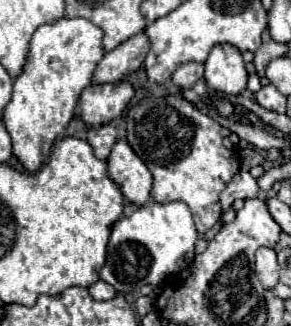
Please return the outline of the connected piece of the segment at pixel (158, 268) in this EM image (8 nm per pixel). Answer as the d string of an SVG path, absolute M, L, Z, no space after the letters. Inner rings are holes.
M181 201L149 203L131 217L121 217L111 231L107 263L99 271L101 279L111 283L117 293L135 293L143 285L159 285L163 279L183 271L195 257L197 229L191 211Z

